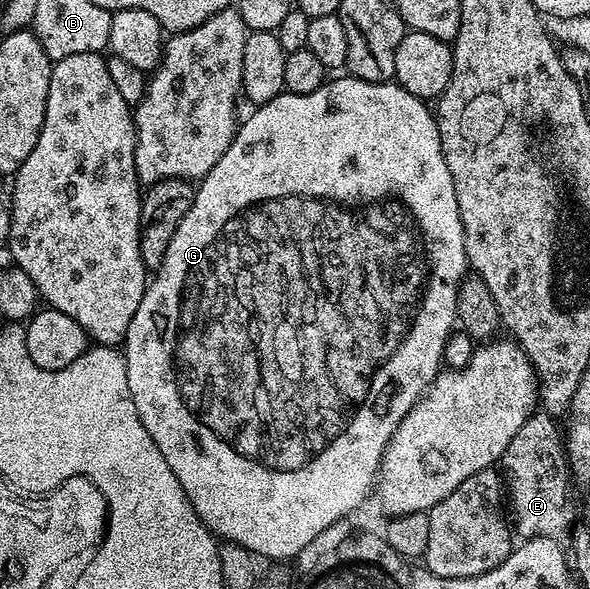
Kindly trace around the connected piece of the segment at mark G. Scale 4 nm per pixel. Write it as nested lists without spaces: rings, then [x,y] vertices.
[[[344,77],[330,78],[319,89],[311,93],[291,93],[285,91],[276,95],[271,101],[260,104],[257,111],[249,120],[238,126],[231,145],[215,161],[215,165],[205,175],[205,178],[196,184],[193,192],[193,207],[187,209],[183,221],[179,221],[179,229],[175,229],[175,237],[171,237],[171,245],[167,245],[167,253],[163,257],[161,266],[156,268],[157,275],[148,280],[143,301],[139,301],[139,309],[135,309],[135,317],[131,317],[131,325],[125,334],[123,354],[127,365],[127,386],[131,389],[131,401],[135,401],[135,409],[139,413],[139,421],[143,421],[143,429],[151,433],[151,441],[163,453],[163,461],[171,465],[171,473],[179,477],[179,485],[183,485],[183,493],[191,501],[197,516],[203,521],[208,531],[212,531],[218,540],[229,540],[249,551],[259,554],[268,561],[287,559],[293,561],[301,549],[308,544],[327,526],[335,521],[352,516],[352,511],[370,497],[374,490],[381,458],[387,445],[392,441],[392,434],[396,427],[407,417],[407,413],[417,403],[417,400],[426,391],[438,372],[442,370],[445,357],[445,346],[457,323],[457,294],[461,288],[461,280],[466,278],[469,258],[465,252],[465,234],[463,221],[459,217],[459,201],[455,201],[455,181],[451,181],[451,169],[447,169],[447,161],[443,157],[443,145],[439,137],[437,120],[434,112],[427,108],[426,100],[407,93],[398,83],[372,83],[362,79]]]

